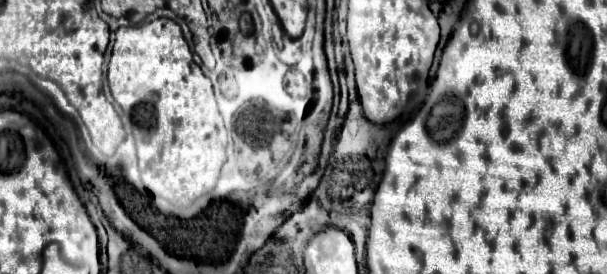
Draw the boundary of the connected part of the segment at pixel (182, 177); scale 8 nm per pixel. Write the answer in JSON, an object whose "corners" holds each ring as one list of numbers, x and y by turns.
{"corners":[[156,18,138,26,120,26,114,32,114,46,108,64,108,84,114,100,132,120,132,134,144,186,152,194,162,196,176,206,188,206,198,196,212,190,218,178,218,170,224,162,228,132,224,130,222,116,216,110,218,106,212,92,212,82,192,60,192,52,182,36,180,26,170,18]]}

